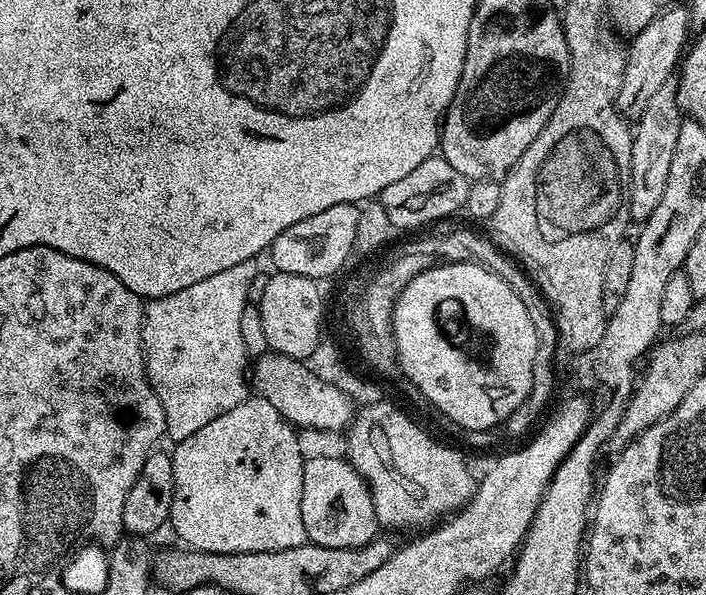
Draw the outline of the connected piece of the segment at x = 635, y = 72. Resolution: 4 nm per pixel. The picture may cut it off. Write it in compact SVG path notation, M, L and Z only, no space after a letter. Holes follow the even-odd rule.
M683 3L659 12L642 31L631 37L626 48L628 61L624 67L622 86L616 95L616 108L625 118L639 118L646 110L646 102L658 91L658 86L669 83L682 62L682 55L689 41L690 17ZM685 42L685 44L684 44Z

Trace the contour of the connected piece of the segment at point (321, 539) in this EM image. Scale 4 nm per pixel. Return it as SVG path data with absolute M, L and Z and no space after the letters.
M311 455L305 459L301 506L308 540L318 546L357 548L376 539L378 535L374 502L368 483L347 459Z

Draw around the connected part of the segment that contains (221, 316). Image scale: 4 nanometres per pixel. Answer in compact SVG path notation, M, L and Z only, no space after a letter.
M251 260L238 262L238 266L230 266L230 270L202 278L202 282L186 286L186 290L147 301L142 333L144 370L148 373L148 385L154 394L158 394L158 402L162 402L164 430L167 439L172 439L172 442L198 434L202 426L214 422L214 418L226 414L226 410L234 410L238 402L250 396L250 380L246 375L250 357L246 346L242 346L242 310L250 303L248 294L256 276L256 266L257 263Z

